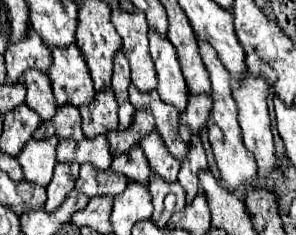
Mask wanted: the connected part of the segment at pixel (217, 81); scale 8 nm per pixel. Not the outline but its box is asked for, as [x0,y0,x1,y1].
[198,41,256,189]

